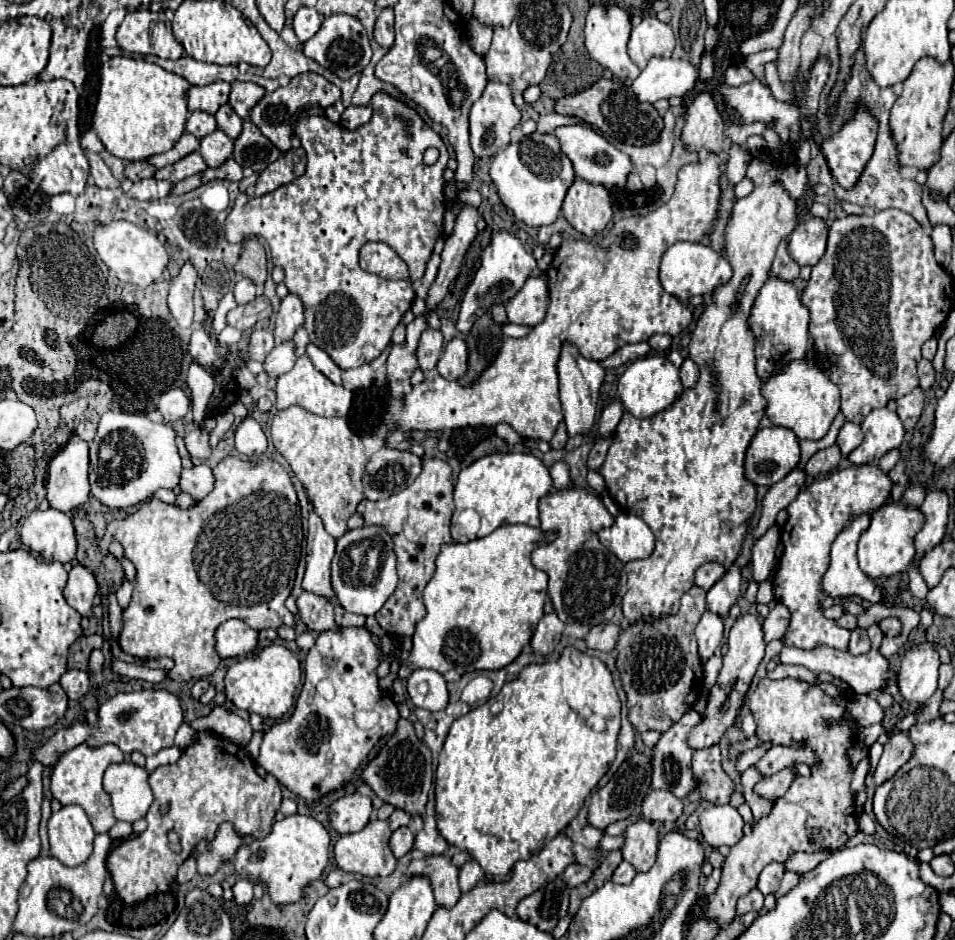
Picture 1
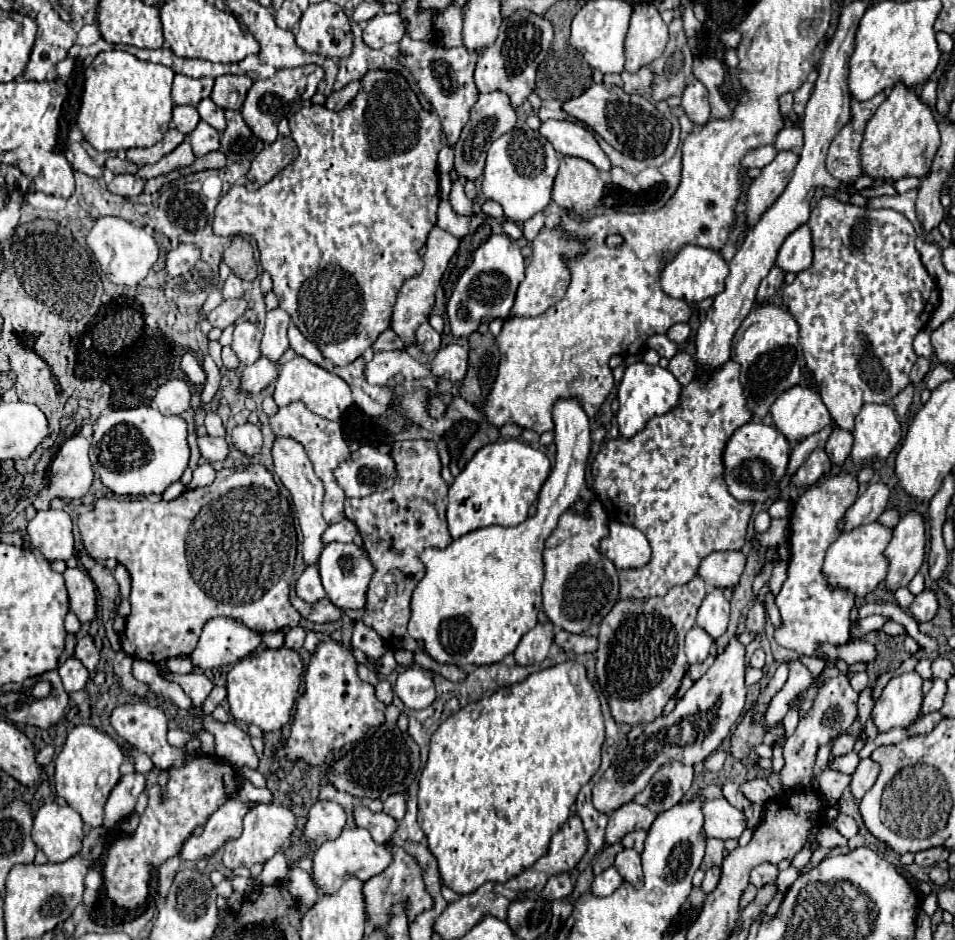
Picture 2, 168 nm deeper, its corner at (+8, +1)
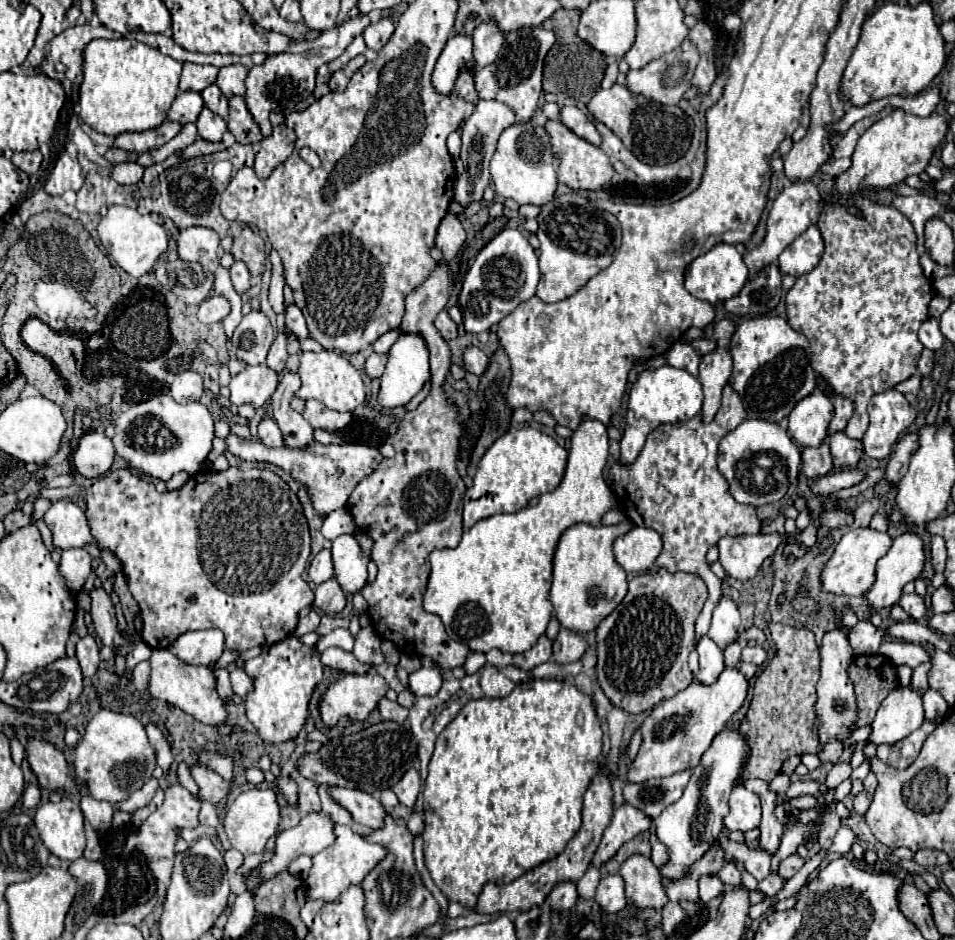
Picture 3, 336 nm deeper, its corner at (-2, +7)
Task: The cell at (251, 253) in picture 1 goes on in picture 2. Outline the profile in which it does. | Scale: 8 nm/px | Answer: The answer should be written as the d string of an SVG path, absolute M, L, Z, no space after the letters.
M233 237L231 245L223 253L223 261L231 267L231 271L237 277L245 281L253 281L257 277L257 263L253 257L253 247L243 237Z

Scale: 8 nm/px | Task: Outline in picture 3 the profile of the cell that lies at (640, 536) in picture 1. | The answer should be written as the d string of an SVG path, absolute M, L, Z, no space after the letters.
M633 527L629 533L621 535L613 543L615 557L627 573L629 571L645 573L647 569L651 569L661 549L663 549L661 535L649 527Z

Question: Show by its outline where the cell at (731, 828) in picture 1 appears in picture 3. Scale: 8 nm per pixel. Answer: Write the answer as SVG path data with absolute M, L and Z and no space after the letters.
M737 785L729 797L729 813L723 819L723 825L729 831L749 831L759 827L761 805L759 797L747 791L743 785Z

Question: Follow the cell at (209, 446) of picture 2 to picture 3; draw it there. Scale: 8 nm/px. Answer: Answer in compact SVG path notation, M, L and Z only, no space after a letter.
M229 435L225 439L227 451L231 451L235 457L241 457L243 461L253 463L273 463L285 471L289 471L299 483L309 487L309 497L313 501L313 507L319 515L329 515L331 511L343 507L349 499L349 493L369 475L373 473L379 463L383 461L383 455L377 447L361 445L361 443L347 443L347 445L321 445L313 443L309 449L269 449L259 439L241 439L235 435Z

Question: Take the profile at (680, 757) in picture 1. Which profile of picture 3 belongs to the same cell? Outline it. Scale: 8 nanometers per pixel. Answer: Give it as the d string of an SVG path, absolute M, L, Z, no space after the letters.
M679 771L673 773L669 777L661 777L661 779L651 779L645 783L645 787L639 787L639 783L627 783L625 785L625 801L629 801L633 807L641 809L643 813L647 813L651 819L655 819L665 807L669 807L671 803L675 803L685 785L689 783L691 771Z

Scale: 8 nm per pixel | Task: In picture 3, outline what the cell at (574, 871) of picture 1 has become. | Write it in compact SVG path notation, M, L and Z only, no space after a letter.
M563 881L563 883L557 883L553 887L553 891L547 895L545 901L547 901L547 905L551 909L557 909L561 913L567 913L575 905L577 897L579 897L577 895L577 885L573 881Z

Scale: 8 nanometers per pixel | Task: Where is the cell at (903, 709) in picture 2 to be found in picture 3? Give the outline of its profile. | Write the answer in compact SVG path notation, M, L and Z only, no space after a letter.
M899 685L893 689L887 699L881 703L875 719L873 733L869 741L875 745L881 743L897 743L909 733L913 733L925 721L923 715L923 695L909 685Z

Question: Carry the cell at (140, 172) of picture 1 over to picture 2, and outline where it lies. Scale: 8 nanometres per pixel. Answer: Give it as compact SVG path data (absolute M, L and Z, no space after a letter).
M109 157L109 159L105 161L105 167L107 167L109 171L113 171L115 175L127 173L127 161L125 161L125 159L119 159L119 157Z

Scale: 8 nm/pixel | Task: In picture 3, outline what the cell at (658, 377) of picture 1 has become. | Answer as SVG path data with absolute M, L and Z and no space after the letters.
M663 365L659 369L643 369L637 381L631 385L629 391L629 411L627 411L627 425L621 439L621 463L633 463L639 451L645 445L647 435L663 425L663 423L677 423L687 421L701 413L703 405L703 389L697 377L687 373L685 369L677 369L671 365Z

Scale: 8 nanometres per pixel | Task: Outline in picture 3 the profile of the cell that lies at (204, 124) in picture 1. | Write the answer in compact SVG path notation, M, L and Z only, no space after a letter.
M183 91L183 93L179 93L179 95L175 97L175 101L173 101L173 105L171 105L167 117L169 117L171 121L179 121L181 125L185 125L185 123L195 123L197 117L199 117L199 113L201 113L201 109L203 109L203 105L205 105L205 103L203 103L203 99L201 99L199 93Z

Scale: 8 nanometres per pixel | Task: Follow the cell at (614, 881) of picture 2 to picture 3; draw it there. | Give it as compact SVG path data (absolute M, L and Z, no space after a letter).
M605 873L601 877L601 881L599 881L595 901L601 905L601 909L605 909L611 915L625 909L627 897L625 897L625 881L623 881L623 877L619 873L615 873L615 875Z

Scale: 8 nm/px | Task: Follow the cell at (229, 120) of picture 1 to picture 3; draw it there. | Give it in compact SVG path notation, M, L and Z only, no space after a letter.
M211 85L209 89L205 89L201 93L201 97L203 97L207 109L211 109L219 117L227 119L227 115L229 115L229 103L227 103L227 97L221 93L221 89L217 89L217 85Z

